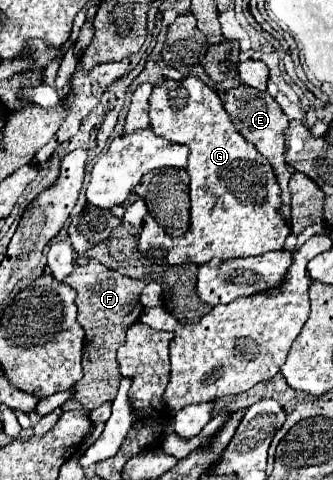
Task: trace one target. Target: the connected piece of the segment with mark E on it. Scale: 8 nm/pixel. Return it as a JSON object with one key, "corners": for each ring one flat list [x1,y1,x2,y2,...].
{"corners":[[239,85,239,87,233,87,225,93,225,109,227,113,231,115,231,121,233,125,237,127,237,131,249,141,255,145,255,149,273,165,275,173,277,173,277,181,281,185,281,199,283,199,283,205,279,207,281,215,285,219,289,219,289,179,291,179,291,173,287,171,287,163,283,159,285,155,285,139,283,139,283,133,289,125,289,119,287,115,281,111,281,107,277,105,277,101,267,93,267,91,259,91,259,89,253,89,253,87,247,87,247,85]]}

